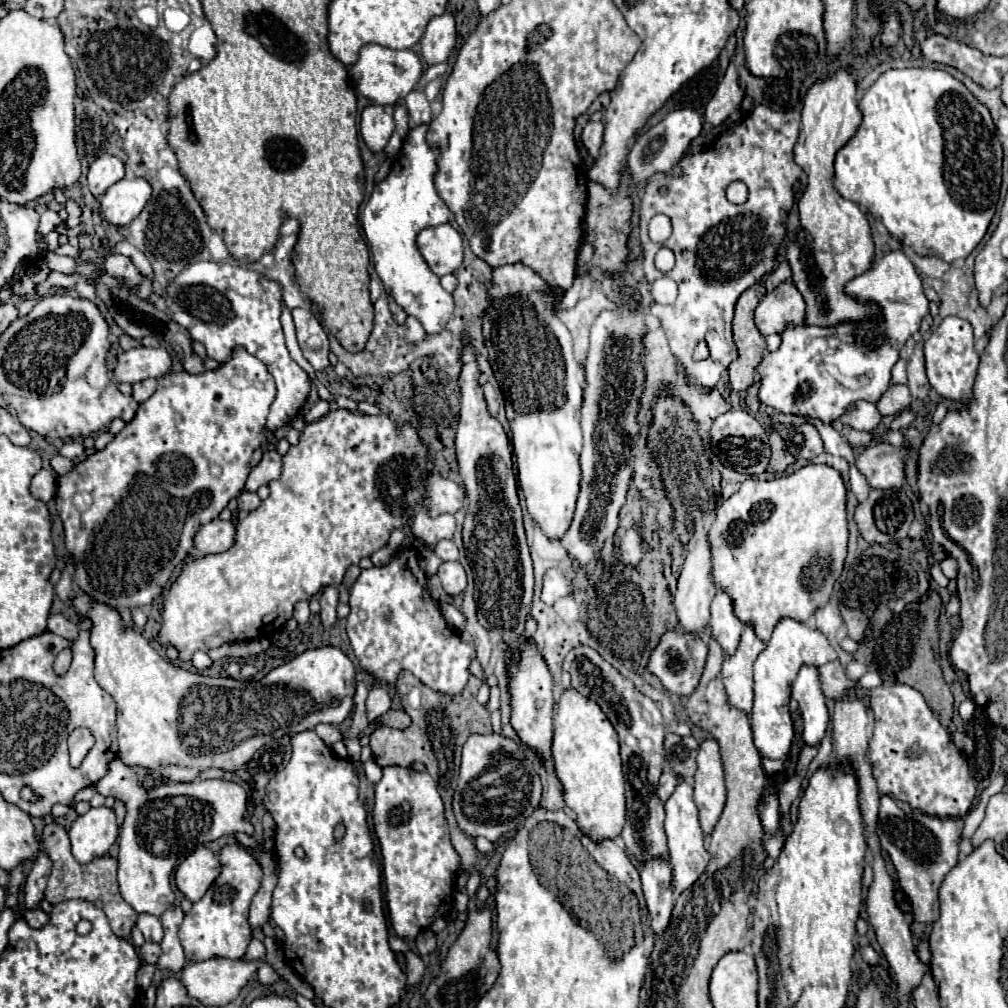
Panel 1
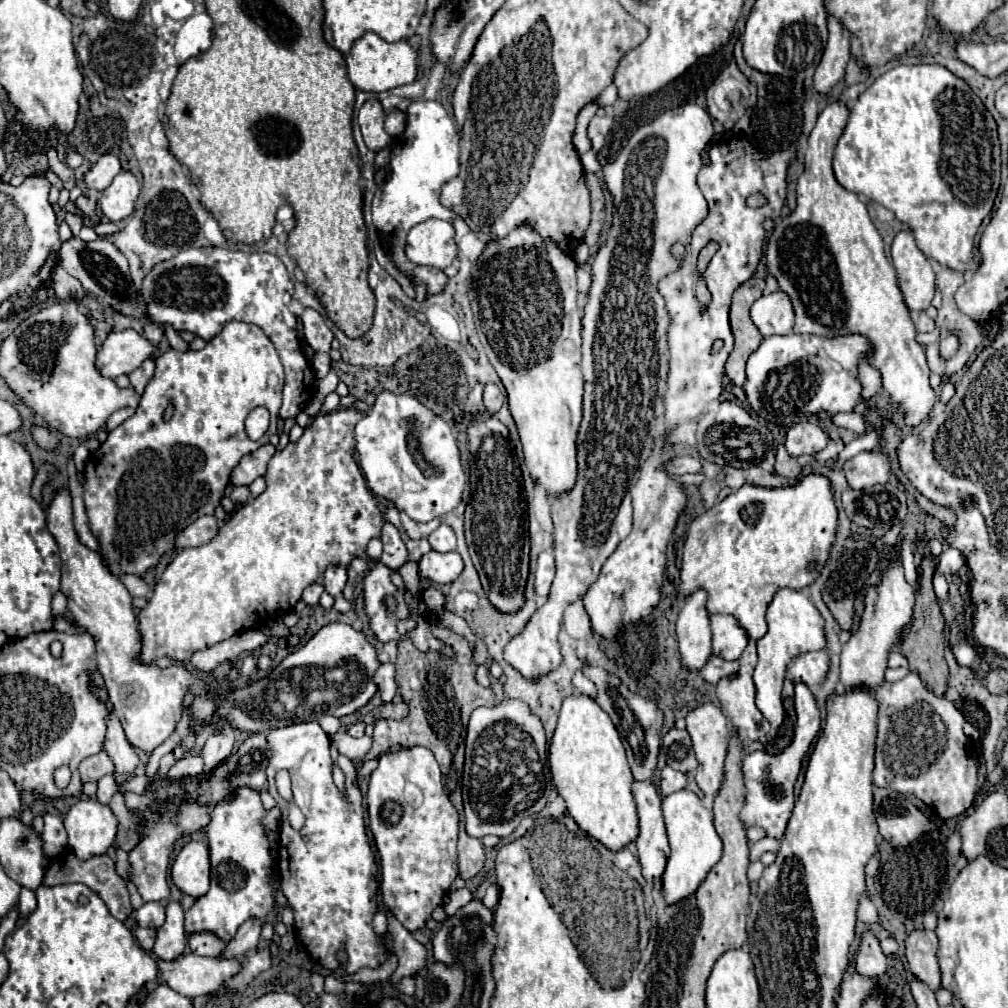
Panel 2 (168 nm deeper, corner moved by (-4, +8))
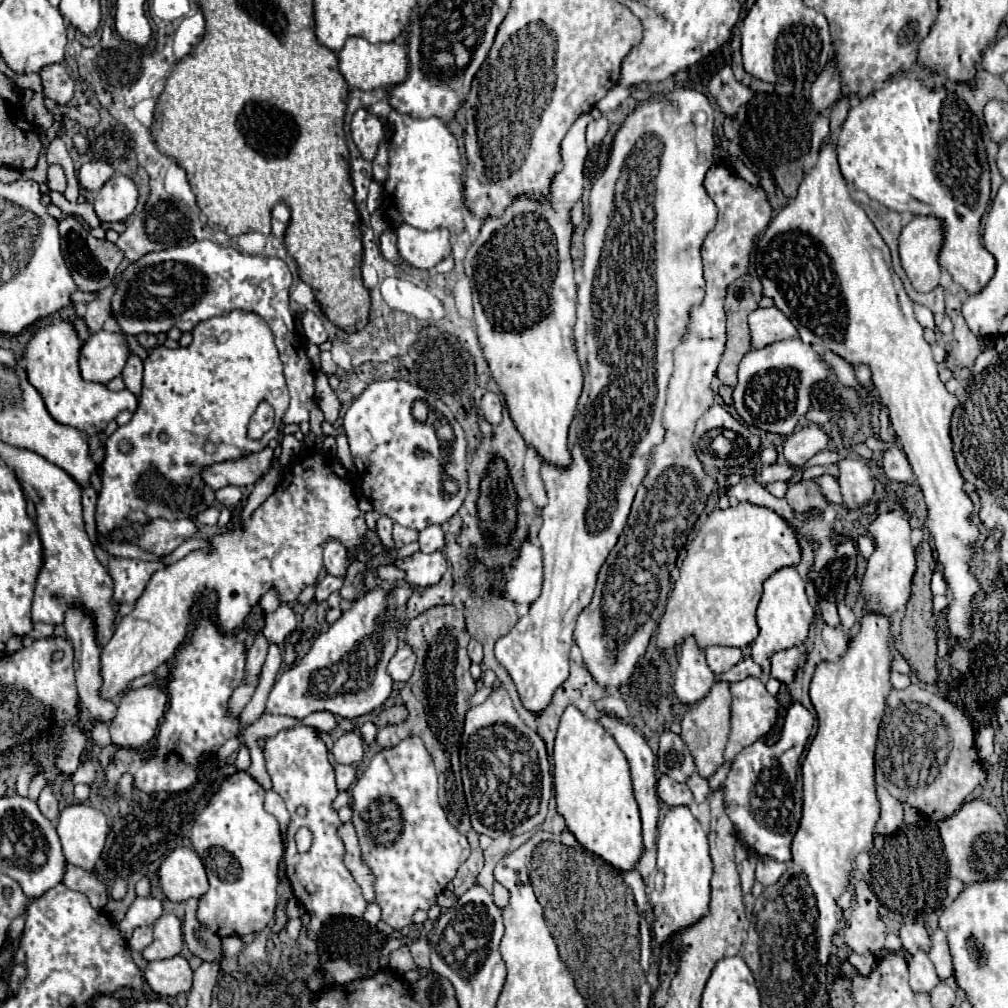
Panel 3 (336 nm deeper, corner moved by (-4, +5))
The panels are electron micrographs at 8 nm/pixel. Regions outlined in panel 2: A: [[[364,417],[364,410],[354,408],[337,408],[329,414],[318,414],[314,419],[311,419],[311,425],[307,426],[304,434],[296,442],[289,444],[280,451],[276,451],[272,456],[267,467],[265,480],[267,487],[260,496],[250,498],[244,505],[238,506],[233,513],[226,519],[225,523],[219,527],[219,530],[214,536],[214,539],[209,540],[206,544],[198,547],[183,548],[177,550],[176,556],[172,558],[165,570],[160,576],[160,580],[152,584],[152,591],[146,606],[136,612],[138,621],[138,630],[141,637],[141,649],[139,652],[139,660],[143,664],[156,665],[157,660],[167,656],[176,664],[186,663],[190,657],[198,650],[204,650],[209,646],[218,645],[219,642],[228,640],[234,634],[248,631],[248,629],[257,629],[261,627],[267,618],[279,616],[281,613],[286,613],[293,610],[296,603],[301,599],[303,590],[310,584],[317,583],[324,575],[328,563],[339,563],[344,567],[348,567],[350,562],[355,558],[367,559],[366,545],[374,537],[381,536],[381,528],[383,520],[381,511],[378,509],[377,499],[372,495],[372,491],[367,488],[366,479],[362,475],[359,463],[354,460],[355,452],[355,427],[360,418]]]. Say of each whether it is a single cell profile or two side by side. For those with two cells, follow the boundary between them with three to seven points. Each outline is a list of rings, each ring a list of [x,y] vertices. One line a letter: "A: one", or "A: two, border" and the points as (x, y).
A: one

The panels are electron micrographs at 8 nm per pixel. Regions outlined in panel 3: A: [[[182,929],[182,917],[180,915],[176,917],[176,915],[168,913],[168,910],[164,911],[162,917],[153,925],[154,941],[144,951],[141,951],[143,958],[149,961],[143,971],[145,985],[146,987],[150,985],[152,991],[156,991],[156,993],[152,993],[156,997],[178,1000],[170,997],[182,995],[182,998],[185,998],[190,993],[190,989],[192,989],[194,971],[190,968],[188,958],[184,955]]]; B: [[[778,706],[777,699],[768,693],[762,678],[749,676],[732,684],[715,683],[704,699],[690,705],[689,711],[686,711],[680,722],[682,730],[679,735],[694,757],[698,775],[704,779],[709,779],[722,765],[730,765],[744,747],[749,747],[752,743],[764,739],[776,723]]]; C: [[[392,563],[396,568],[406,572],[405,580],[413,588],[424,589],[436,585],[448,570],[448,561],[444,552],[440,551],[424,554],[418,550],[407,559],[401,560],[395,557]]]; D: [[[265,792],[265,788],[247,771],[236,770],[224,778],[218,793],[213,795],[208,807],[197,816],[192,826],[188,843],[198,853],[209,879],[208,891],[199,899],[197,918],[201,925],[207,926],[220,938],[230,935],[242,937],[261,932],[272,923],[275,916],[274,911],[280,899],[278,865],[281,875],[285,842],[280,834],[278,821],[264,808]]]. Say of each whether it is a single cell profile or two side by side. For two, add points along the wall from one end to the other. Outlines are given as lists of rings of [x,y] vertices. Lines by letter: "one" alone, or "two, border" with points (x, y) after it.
A: two, border (183, 953), (166, 958), (149, 962)
B: two, border (729, 684), (730, 730), (723, 752), (725, 763)
C: one
D: one

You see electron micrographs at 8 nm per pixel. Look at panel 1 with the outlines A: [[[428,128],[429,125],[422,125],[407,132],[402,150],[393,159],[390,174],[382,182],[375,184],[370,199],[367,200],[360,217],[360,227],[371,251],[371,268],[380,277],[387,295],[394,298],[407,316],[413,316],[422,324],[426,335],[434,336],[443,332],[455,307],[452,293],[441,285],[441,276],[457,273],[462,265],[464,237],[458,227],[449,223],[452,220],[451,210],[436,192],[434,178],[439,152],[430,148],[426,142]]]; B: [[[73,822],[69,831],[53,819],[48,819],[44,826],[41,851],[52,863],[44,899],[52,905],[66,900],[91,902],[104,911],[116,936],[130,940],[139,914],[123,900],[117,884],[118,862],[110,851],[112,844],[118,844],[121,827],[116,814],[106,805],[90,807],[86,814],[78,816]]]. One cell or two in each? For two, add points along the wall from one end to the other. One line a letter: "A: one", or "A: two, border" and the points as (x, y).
A: two, border (448, 223), (426, 227), (416, 237), (417, 247), (425, 263), (440, 277)
B: two, border (68, 831), (67, 836), (71, 853), (80, 863), (86, 863), (94, 857), (110, 854)

